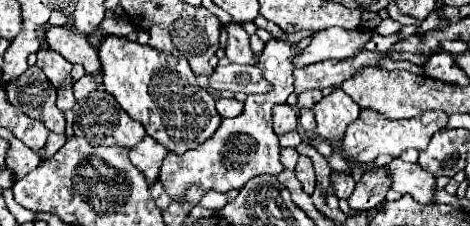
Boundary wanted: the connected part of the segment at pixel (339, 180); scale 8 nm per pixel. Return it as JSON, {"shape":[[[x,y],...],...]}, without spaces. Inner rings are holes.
{"shape":[[[332,170],[332,174],[330,174],[330,182],[332,182],[334,194],[336,194],[338,198],[348,198],[348,196],[352,194],[354,186],[356,186],[356,182],[352,180],[350,174],[346,174],[346,172],[336,172],[336,170]]]}

